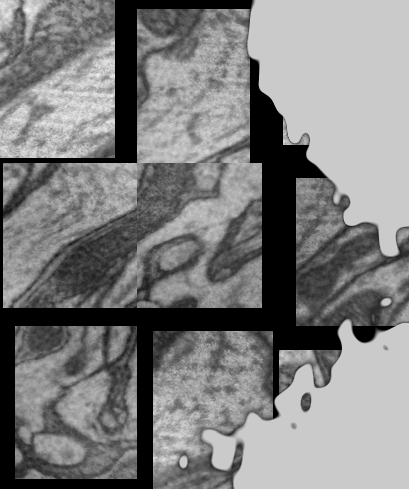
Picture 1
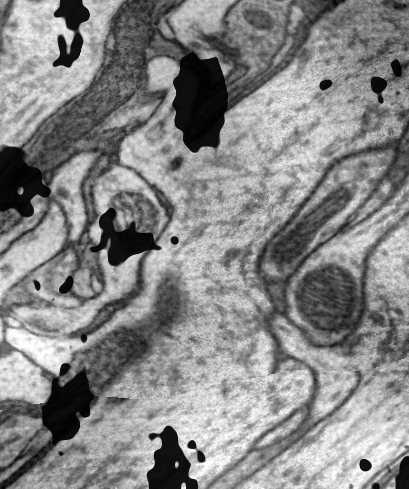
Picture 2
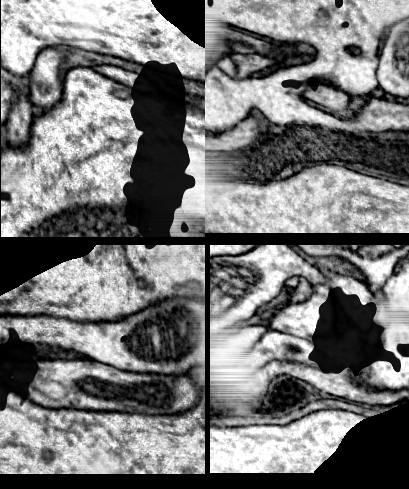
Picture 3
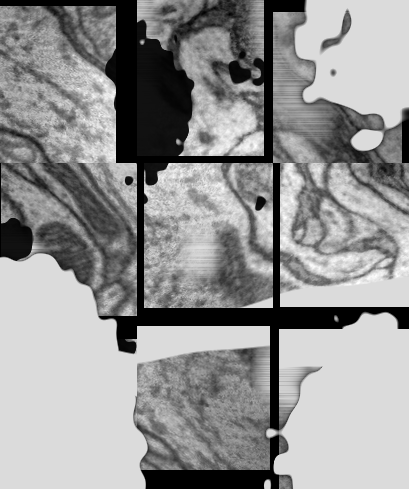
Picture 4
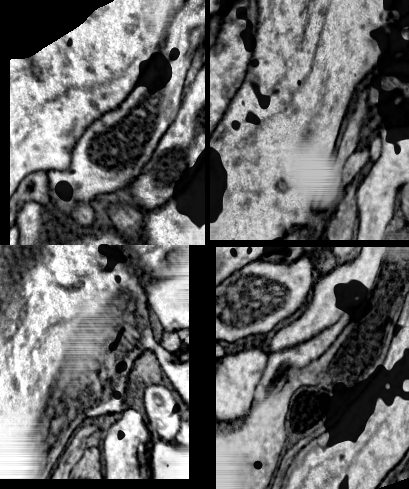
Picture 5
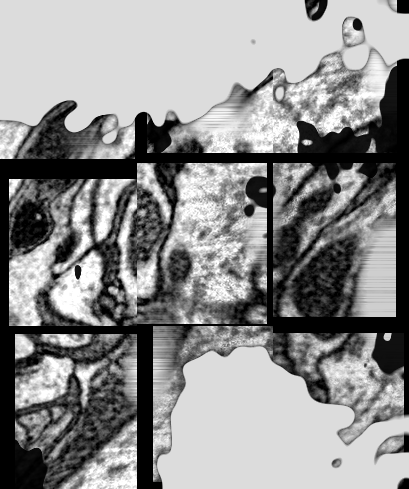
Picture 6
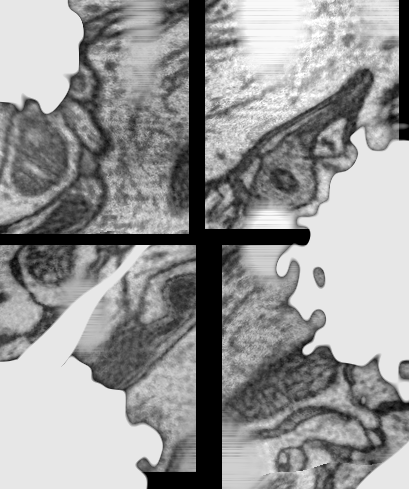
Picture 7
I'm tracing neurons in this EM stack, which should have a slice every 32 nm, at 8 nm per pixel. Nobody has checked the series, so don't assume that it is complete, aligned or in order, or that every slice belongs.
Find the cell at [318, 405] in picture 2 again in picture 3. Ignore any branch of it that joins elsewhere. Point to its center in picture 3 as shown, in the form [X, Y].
[45, 92]

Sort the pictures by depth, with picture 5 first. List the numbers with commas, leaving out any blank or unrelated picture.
5, 6, 1, 3, 7, 4, 2

